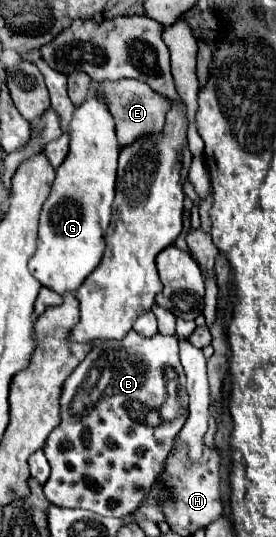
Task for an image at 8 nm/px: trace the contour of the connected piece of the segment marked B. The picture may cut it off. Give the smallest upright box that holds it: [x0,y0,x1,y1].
[43,330,187,516]

